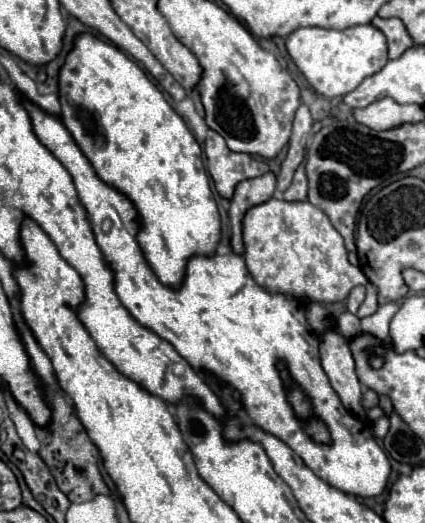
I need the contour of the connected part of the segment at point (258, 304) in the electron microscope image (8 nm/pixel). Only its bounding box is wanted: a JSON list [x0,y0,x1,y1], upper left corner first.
[20,96,390,498]

